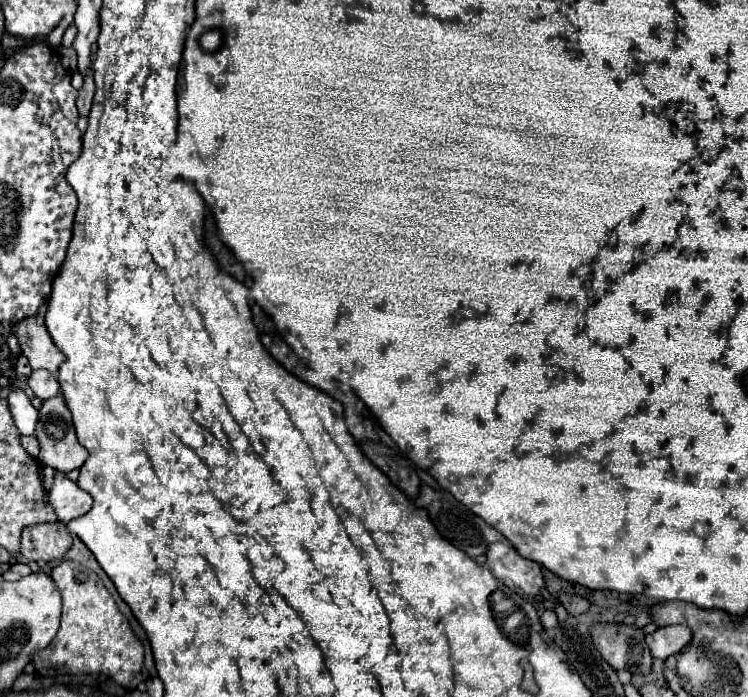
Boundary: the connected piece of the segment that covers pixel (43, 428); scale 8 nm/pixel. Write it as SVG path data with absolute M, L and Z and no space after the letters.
M63 395L51 397L43 403L43 407L39 409L39 421L37 421L37 431L35 437L41 443L41 453L39 453L39 461L47 467L53 467L57 471L69 473L73 469L79 469L85 459L87 459L87 449L83 445L79 445L77 437L75 437L75 427L71 421L71 411L65 405Z

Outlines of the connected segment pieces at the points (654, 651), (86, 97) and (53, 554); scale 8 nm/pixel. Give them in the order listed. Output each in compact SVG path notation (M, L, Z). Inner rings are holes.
M667 625L667 627L659 627L655 633L649 633L647 645L653 657L667 659L679 653L683 647L687 647L691 637L693 633L687 625Z
M89 71L89 75L85 77L85 83L83 83L81 91L79 91L79 97L77 97L77 109L79 109L79 115L83 115L83 117L89 115L93 95L95 95L95 83L93 83L93 73Z
M37 523L25 527L21 535L21 555L27 561L63 559L71 547L71 533L65 523Z

